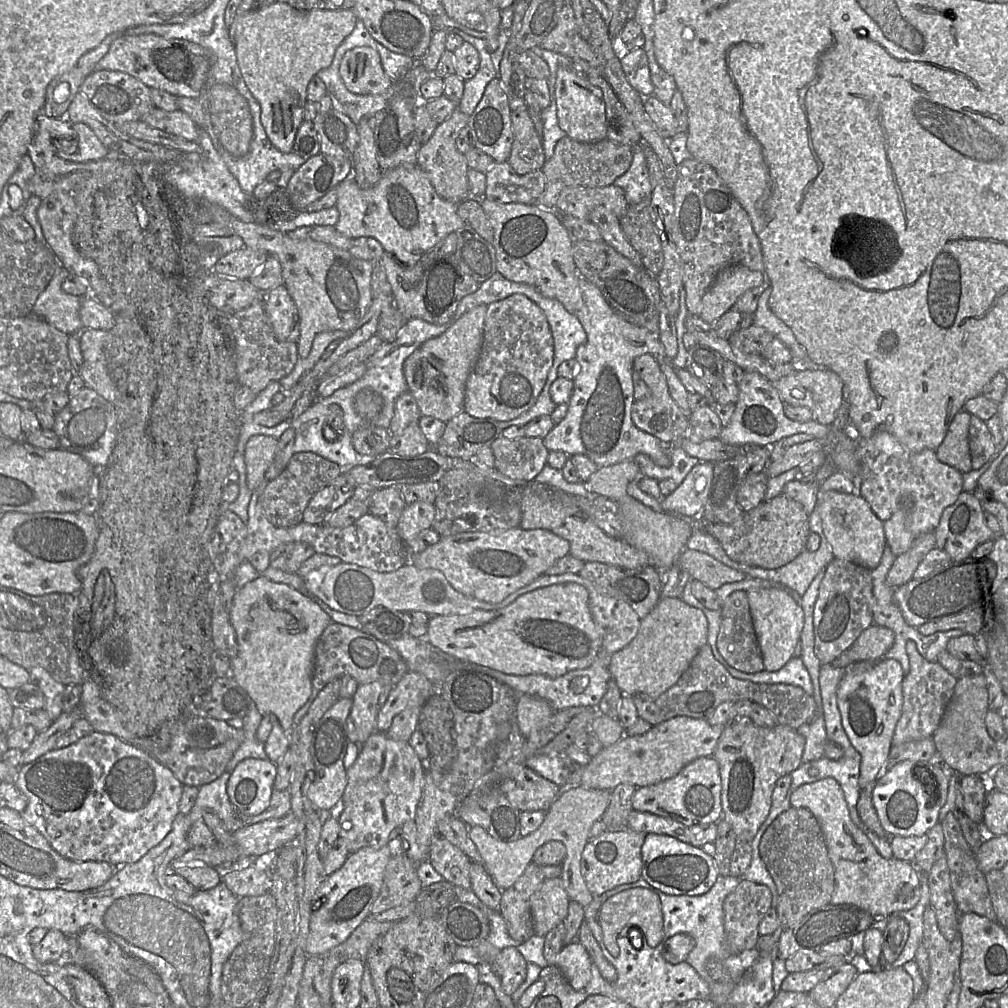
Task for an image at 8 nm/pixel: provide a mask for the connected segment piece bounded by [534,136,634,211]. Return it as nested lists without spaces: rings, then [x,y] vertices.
[[[568,136],[561,138],[555,147],[553,156],[546,160],[542,171],[546,178],[543,194],[534,203],[540,208],[554,211],[559,194],[568,187],[606,187],[625,174],[632,162],[633,149],[609,139],[600,142],[582,143]]]

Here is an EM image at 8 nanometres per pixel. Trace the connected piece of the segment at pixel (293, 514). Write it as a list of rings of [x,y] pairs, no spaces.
[[[313,452],[294,453],[286,469],[268,482],[260,496],[260,503],[266,518],[276,527],[290,528],[303,521],[303,514],[312,497],[333,482],[342,468]]]

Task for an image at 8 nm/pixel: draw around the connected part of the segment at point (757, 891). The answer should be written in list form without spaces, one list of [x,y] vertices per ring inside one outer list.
[[[740,880],[723,904],[727,949],[731,954],[756,947],[759,924],[771,907],[772,894],[767,886]]]

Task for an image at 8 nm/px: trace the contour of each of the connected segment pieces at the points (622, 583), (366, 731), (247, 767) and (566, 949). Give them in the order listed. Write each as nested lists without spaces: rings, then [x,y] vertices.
[[[584,562],[578,574],[591,581],[595,589],[602,595],[627,602],[640,619],[644,618],[661,598],[663,577],[650,564],[635,569],[627,569],[601,562]]]
[[[373,682],[358,685],[352,698],[350,717],[353,719],[359,744],[377,732],[377,717],[394,686]]]
[[[244,759],[228,779],[229,800],[243,814],[261,814],[270,804],[276,773],[277,765],[269,759]]]
[[[578,941],[566,944],[559,953],[556,966],[577,991],[585,990],[591,980],[592,959]]]

